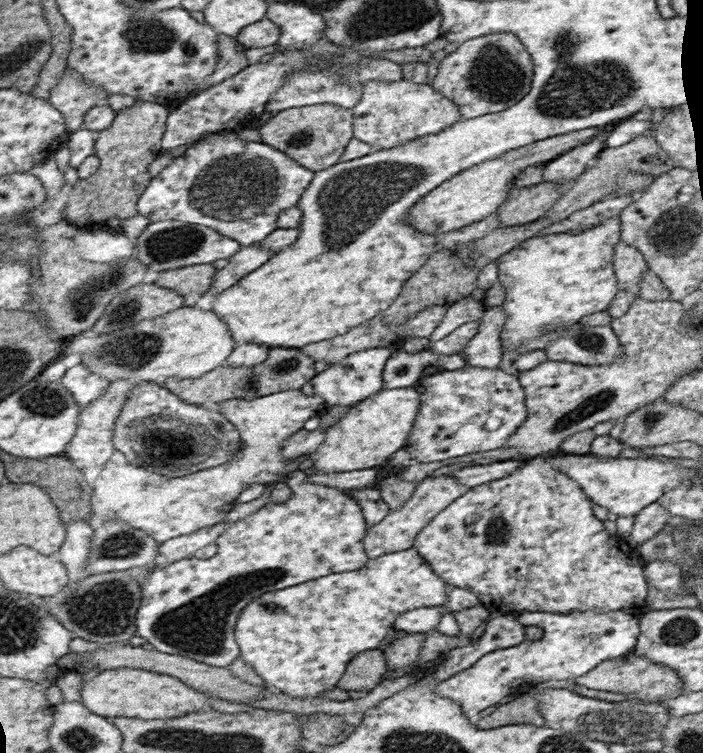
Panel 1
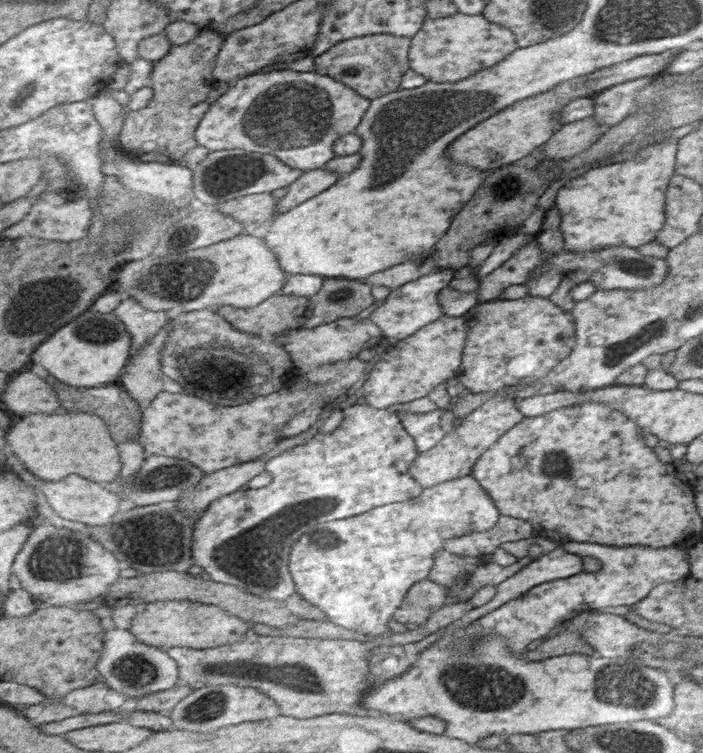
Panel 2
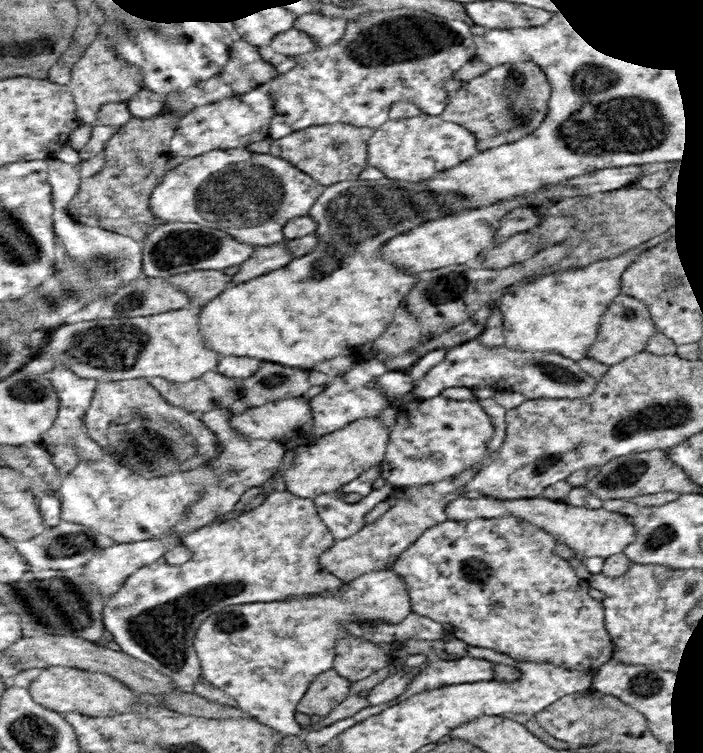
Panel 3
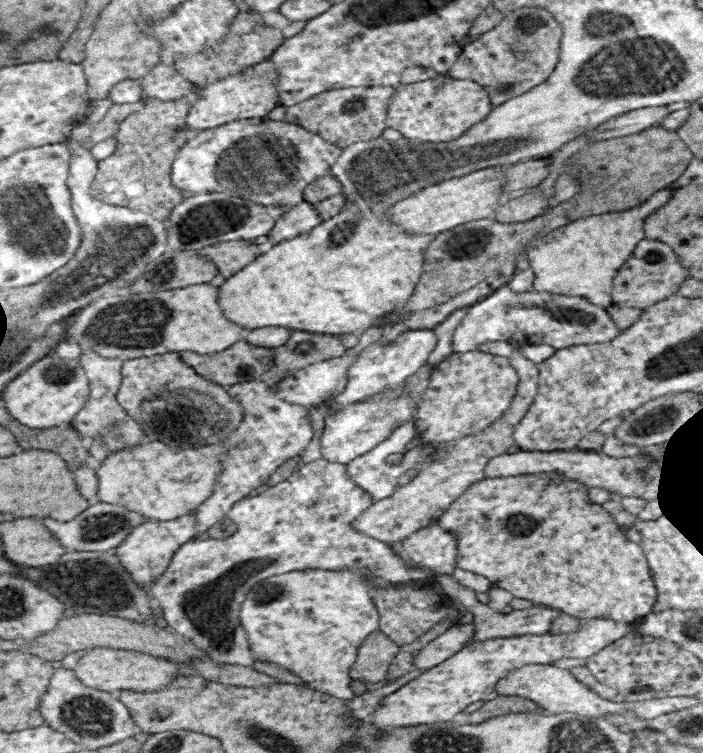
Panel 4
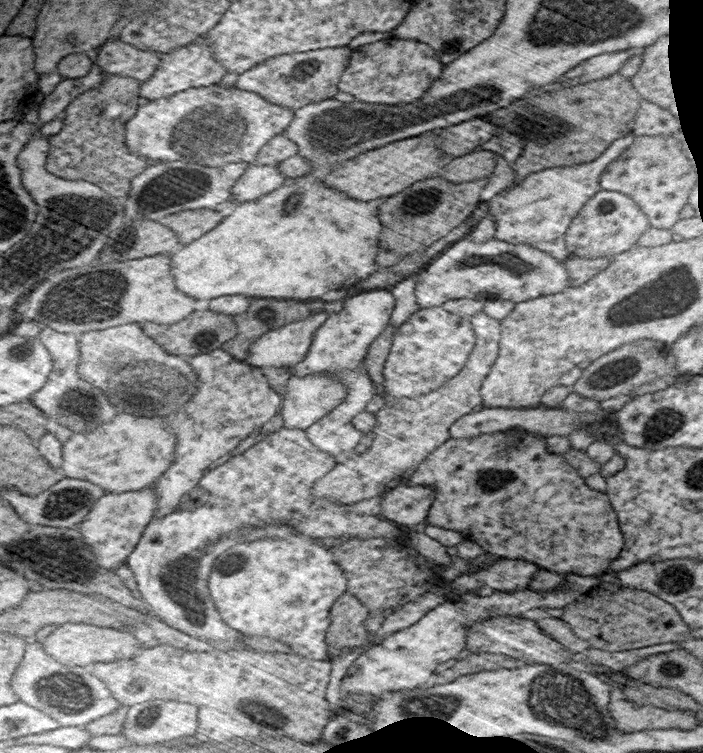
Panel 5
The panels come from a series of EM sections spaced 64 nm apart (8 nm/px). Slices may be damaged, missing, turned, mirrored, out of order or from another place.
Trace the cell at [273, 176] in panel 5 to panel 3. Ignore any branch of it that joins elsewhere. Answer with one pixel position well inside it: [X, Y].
[275, 256]

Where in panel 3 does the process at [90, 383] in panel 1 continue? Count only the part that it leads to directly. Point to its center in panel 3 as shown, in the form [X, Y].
[76, 393]

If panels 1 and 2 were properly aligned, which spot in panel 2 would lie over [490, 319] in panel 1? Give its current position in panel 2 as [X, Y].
[547, 248]

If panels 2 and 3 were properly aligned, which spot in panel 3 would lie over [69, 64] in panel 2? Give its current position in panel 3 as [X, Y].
[30, 123]

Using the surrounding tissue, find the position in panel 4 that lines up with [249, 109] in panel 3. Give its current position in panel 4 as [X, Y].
[263, 78]

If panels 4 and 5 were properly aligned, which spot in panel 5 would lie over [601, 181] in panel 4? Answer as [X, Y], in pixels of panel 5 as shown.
[555, 133]

